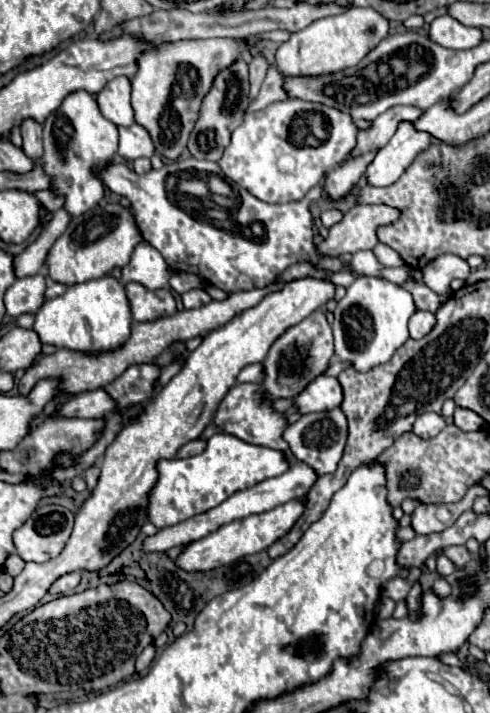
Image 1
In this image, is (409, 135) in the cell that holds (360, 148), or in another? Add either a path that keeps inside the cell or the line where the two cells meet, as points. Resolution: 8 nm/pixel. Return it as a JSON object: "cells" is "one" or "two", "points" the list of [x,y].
{"cells":"two","points":[[375,153],[389,142],[391,136],[395,134],[399,122],[407,119],[409,122],[415,123]]}

